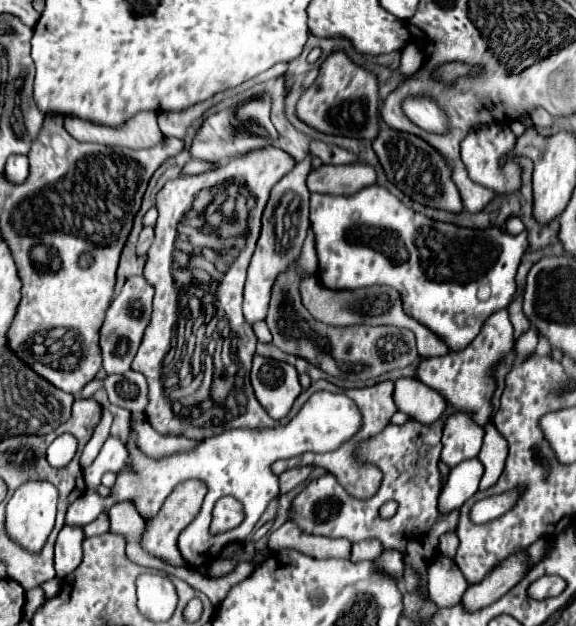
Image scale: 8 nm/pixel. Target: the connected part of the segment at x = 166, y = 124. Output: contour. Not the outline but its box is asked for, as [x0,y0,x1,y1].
[159,103,209,137]

